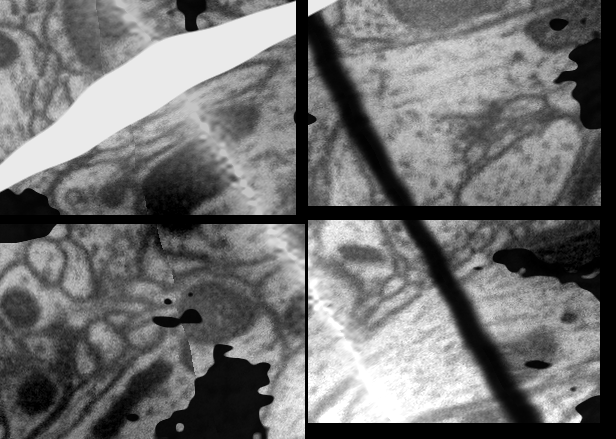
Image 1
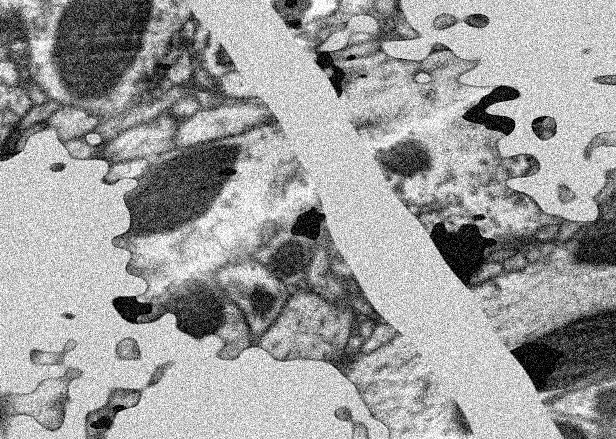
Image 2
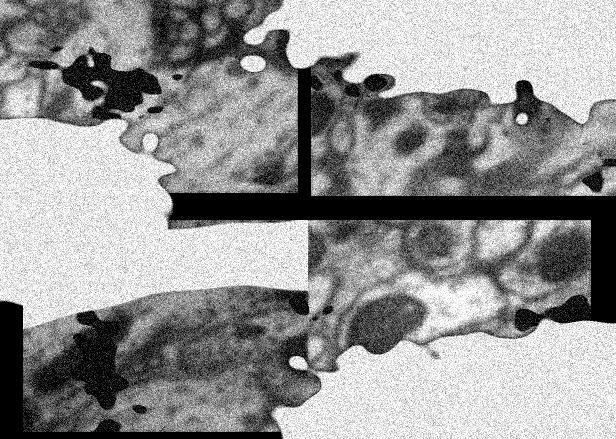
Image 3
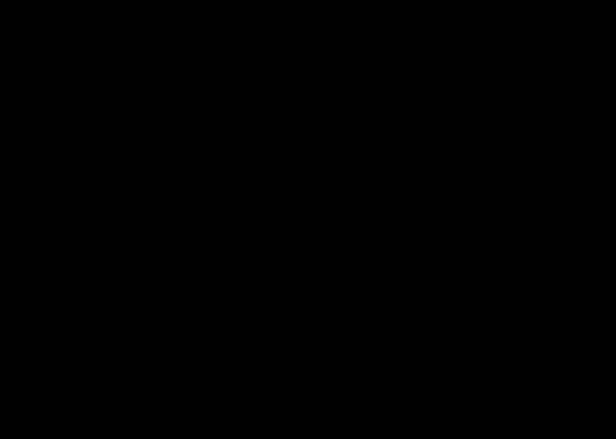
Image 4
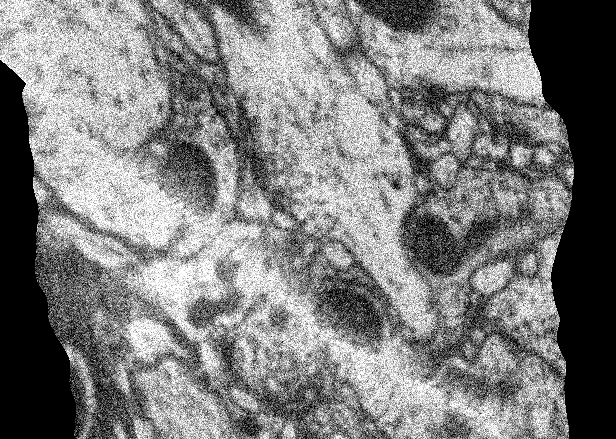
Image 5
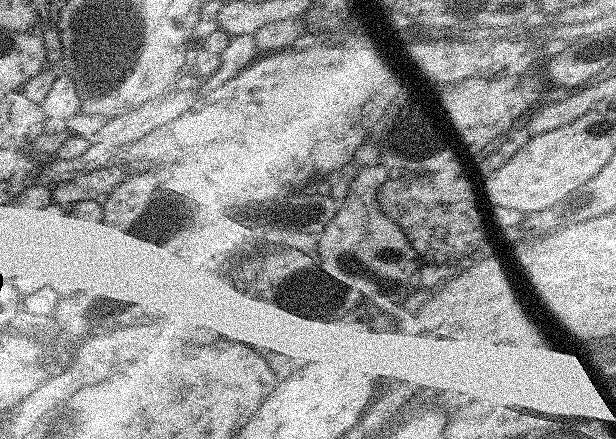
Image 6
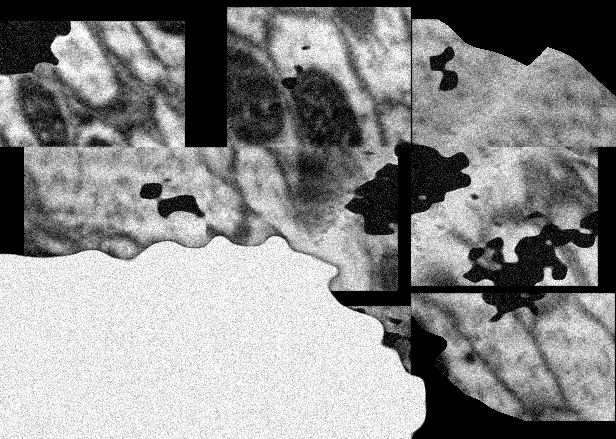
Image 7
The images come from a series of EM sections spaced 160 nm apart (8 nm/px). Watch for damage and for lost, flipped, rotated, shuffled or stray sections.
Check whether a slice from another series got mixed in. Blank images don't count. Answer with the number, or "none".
7

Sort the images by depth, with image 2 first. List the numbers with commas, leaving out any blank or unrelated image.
2, 1, 6, 5, 3

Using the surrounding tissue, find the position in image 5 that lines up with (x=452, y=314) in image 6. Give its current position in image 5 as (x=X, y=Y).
(x=176, y=363)

